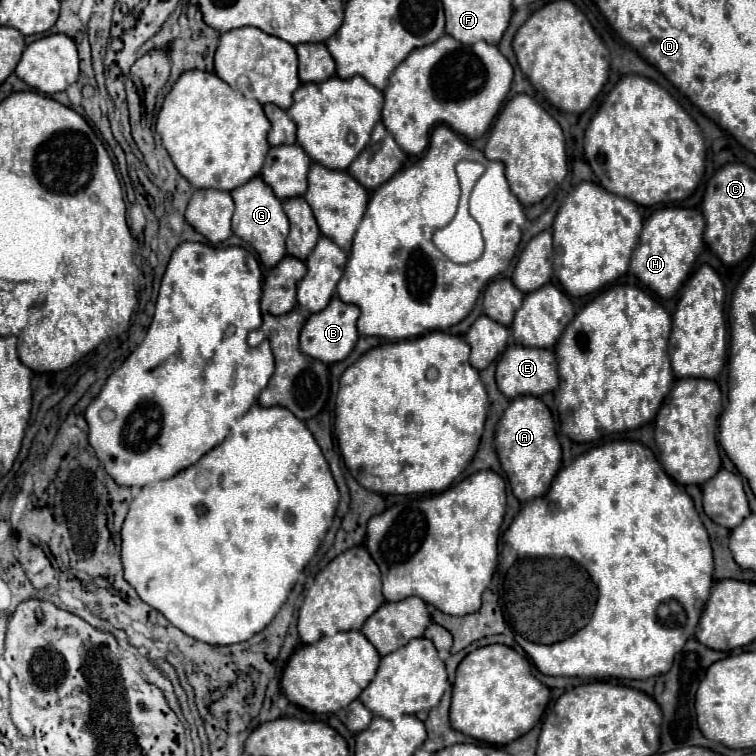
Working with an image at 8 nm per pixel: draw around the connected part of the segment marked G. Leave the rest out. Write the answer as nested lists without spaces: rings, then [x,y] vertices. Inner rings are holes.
[[[254,177],[248,183],[236,187],[232,191],[232,199],[236,203],[236,211],[232,217],[232,231],[246,243],[250,243],[258,255],[260,261],[270,269],[274,267],[284,255],[286,255],[286,237],[288,237],[288,217],[282,211],[282,201],[274,195],[270,187],[262,181],[262,177]]]

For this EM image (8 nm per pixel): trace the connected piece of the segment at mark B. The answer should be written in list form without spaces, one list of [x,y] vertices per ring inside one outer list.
[[[334,295],[326,309],[322,309],[314,315],[308,315],[308,319],[302,327],[302,333],[300,333],[300,351],[304,355],[310,355],[324,363],[342,361],[354,349],[356,339],[358,339],[356,319],[358,319],[358,307],[350,307],[350,303],[342,303],[338,299],[338,295]]]

